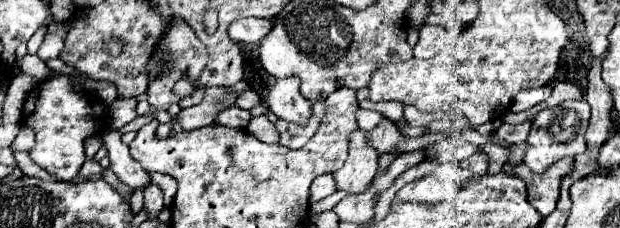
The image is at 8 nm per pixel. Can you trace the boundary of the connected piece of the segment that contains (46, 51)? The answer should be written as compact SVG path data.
M52 22L52 24L47 27L44 41L37 52L38 57L43 61L49 58L57 58L62 51L65 38L70 29L68 22L62 23Z

